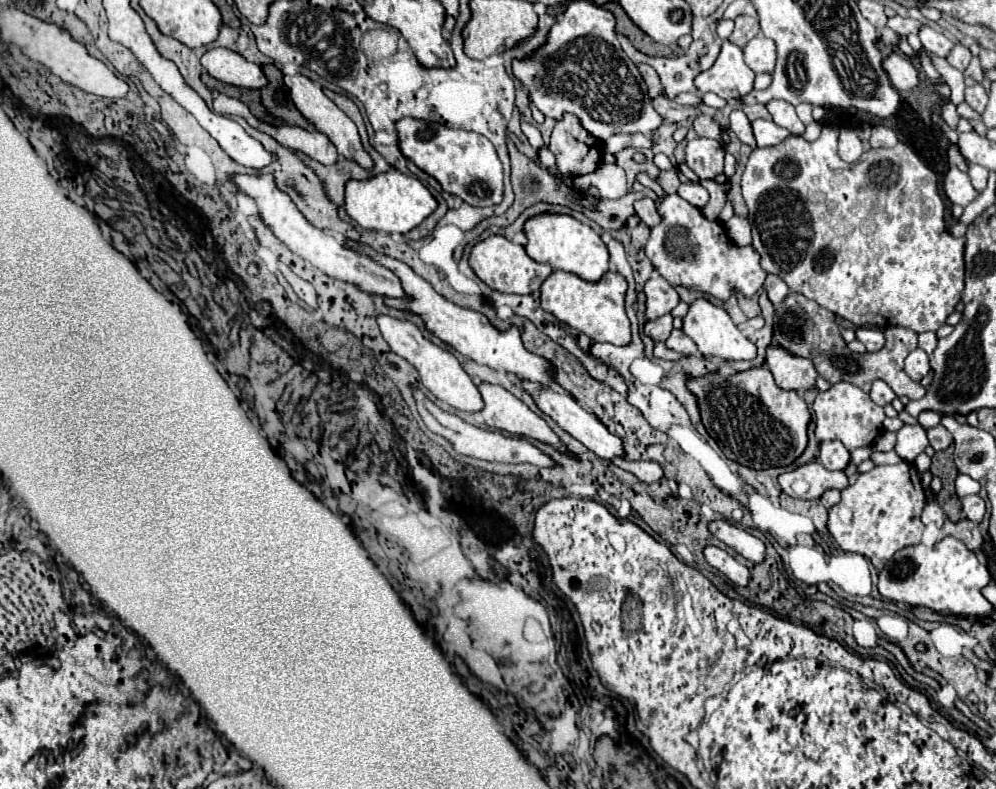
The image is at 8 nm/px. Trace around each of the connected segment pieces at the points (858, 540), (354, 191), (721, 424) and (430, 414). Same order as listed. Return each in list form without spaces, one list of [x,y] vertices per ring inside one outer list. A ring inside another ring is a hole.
[[[913,463],[875,465],[869,473],[861,473],[857,483],[841,491],[841,501],[829,509],[829,533],[843,551],[859,553],[871,559],[875,569],[883,569],[895,551],[921,543],[925,525],[919,517],[925,503],[921,475]]]
[[[397,169],[387,173],[375,175],[369,181],[355,181],[351,179],[345,187],[345,211],[347,215],[357,221],[363,229],[371,231],[385,231],[389,235],[405,235],[425,217],[429,217],[437,209],[437,199],[429,193],[429,189],[415,177],[403,175]]]
[[[767,367],[741,371],[729,379],[707,375],[703,379],[689,379],[687,385],[699,397],[701,421],[707,433],[717,441],[727,459],[751,467],[787,467],[803,455],[807,447],[807,425],[811,413],[801,395],[795,391],[781,391]]]
[[[413,389],[413,395],[415,395],[415,401],[417,401],[417,409],[419,409],[419,415],[423,417],[425,425],[449,439],[455,447],[457,453],[461,455],[469,455],[469,457],[477,457],[477,459],[485,459],[485,461],[503,461],[503,463],[533,463],[533,465],[539,465],[539,467],[555,467],[555,461],[545,455],[543,451],[539,451],[533,443],[529,443],[527,439],[523,437],[511,437],[511,435],[503,435],[501,431],[489,431],[489,429],[479,429],[475,425],[469,425],[465,421],[461,421],[457,415],[449,415],[445,411],[441,411],[435,403],[431,403],[419,389]]]

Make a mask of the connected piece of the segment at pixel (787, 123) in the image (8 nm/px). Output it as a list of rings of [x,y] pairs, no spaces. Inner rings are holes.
[[[773,101],[767,105],[773,121],[779,127],[785,127],[791,135],[803,135],[805,133],[805,125],[801,123],[801,119],[795,113],[795,107],[791,103],[785,101]]]

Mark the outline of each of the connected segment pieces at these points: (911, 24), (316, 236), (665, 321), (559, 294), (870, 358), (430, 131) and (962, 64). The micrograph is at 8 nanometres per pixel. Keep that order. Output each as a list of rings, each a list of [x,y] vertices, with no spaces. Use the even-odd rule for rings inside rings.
[[[895,15],[895,17],[891,17],[889,19],[889,23],[887,23],[899,37],[907,37],[907,35],[911,35],[911,33],[919,33],[919,29],[923,27],[923,23],[921,21],[915,21],[915,19],[905,19],[905,17],[899,17],[899,15]]]
[[[235,175],[233,183],[245,195],[255,199],[255,203],[259,205],[259,209],[263,213],[263,223],[275,233],[275,237],[281,243],[285,243],[293,253],[297,253],[305,261],[311,261],[313,267],[321,269],[323,273],[327,273],[333,279],[341,279],[345,283],[357,285],[359,291],[363,291],[363,293],[389,297],[389,299],[409,299],[409,295],[405,295],[405,291],[401,287],[401,281],[397,279],[395,273],[391,273],[387,267],[379,265],[377,261],[373,261],[365,253],[359,253],[355,249],[349,249],[349,247],[341,245],[335,237],[327,235],[321,229],[317,229],[315,225],[311,225],[301,215],[301,211],[295,207],[295,203],[289,199],[289,195],[285,195],[283,191],[279,191],[275,187],[273,175]]]
[[[665,315],[661,319],[647,321],[643,333],[649,335],[653,341],[667,341],[671,329],[673,329],[673,315]]]
[[[555,271],[541,285],[541,307],[555,315],[561,323],[585,333],[595,341],[607,341],[613,345],[631,343],[631,323],[625,313],[627,281],[623,275],[609,271],[599,283],[589,283],[567,271]]]
[[[821,309],[821,313],[817,313],[817,323],[815,323],[815,327],[821,333],[821,343],[819,343],[819,347],[815,347],[817,353],[813,357],[813,365],[823,379],[827,379],[831,385],[847,381],[851,385],[857,385],[865,393],[871,391],[871,383],[875,379],[883,379],[897,393],[897,397],[905,395],[909,399],[921,399],[925,395],[925,389],[919,383],[915,383],[913,379],[909,379],[903,371],[903,359],[909,355],[909,351],[913,351],[917,347],[917,333],[915,331],[905,329],[905,327],[887,327],[885,347],[881,351],[861,355],[861,353],[853,353],[847,349],[845,341],[841,339],[839,327],[835,323],[827,323],[827,319],[835,319],[835,315]],[[819,315],[821,315],[821,319],[819,319]]]
[[[401,119],[397,123],[397,133],[403,155],[435,177],[451,195],[475,207],[493,207],[503,201],[503,165],[493,143],[483,135],[419,119]]]
[[[955,45],[953,47],[953,51],[949,53],[949,57],[947,57],[947,61],[955,67],[955,69],[959,69],[959,71],[965,71],[967,69],[967,65],[969,65],[969,61],[971,61],[971,51],[967,49],[967,47],[963,47],[963,45]]]

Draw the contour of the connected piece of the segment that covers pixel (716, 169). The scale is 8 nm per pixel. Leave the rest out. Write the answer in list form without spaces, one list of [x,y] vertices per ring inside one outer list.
[[[697,137],[689,141],[685,147],[687,165],[699,179],[715,179],[717,175],[721,175],[723,155],[725,155],[725,149],[715,139]]]

